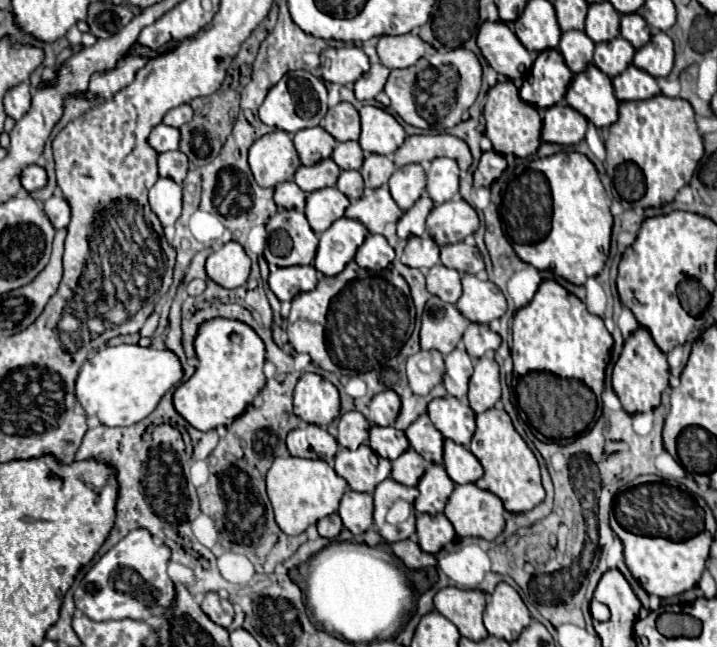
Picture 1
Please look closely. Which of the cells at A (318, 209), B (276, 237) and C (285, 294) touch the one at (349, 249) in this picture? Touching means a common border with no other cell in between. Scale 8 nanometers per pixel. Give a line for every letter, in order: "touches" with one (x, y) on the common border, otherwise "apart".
A: touches (331, 224)
B: touches (315, 249)
C: touches (316, 269)

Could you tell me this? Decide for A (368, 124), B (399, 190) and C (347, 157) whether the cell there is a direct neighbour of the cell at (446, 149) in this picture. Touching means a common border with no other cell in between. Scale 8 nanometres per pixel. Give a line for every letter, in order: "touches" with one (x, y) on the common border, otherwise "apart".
A: touches (400, 146)
B: touches (410, 163)
C: apart

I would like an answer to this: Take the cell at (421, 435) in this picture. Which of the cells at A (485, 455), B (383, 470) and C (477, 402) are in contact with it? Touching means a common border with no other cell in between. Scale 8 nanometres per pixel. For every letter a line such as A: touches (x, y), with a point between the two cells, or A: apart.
A: apart
B: apart
C: apart

